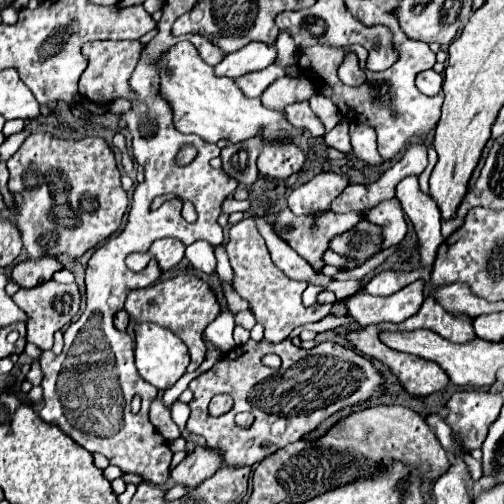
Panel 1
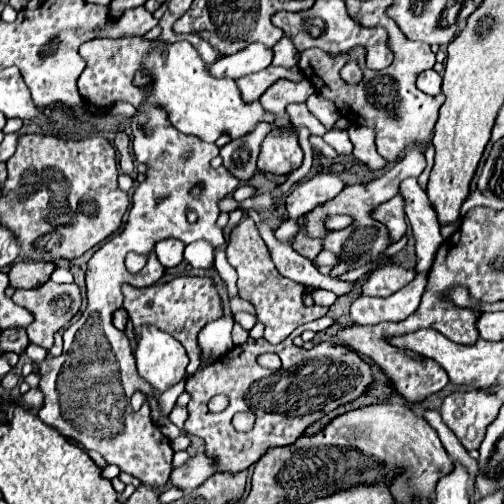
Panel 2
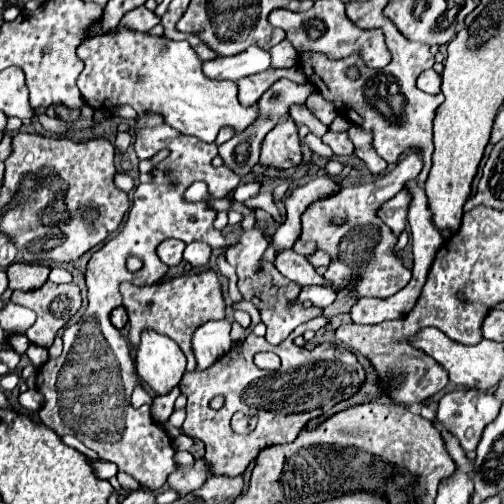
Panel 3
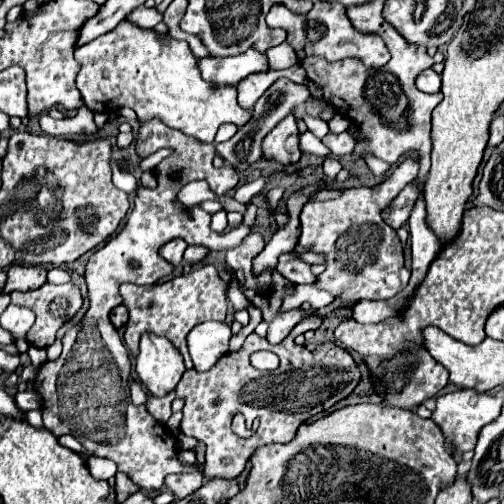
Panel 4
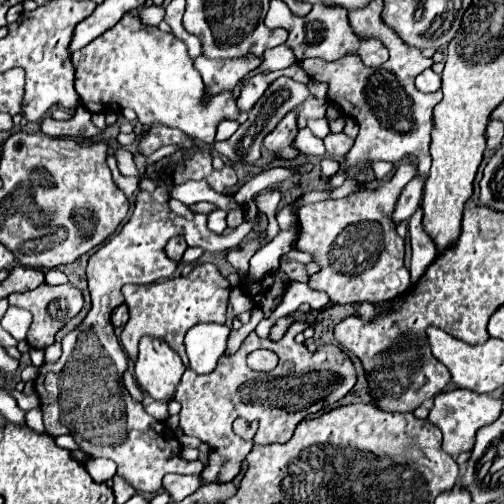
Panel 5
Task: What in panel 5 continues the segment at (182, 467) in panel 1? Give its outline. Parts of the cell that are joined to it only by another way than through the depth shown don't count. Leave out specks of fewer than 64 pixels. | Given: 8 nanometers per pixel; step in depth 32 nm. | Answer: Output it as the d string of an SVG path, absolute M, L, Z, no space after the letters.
M170 474L164 476L164 488L168 490L174 502L184 500L192 492L196 492L200 486L202 486L200 476L170 476Z

